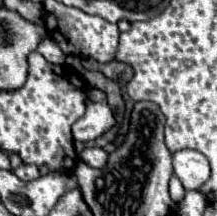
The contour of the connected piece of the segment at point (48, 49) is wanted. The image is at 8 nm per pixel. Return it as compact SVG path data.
M44 36L38 44L38 52L52 64L62 64L64 62L64 52L60 50L60 46L50 38L50 36Z

